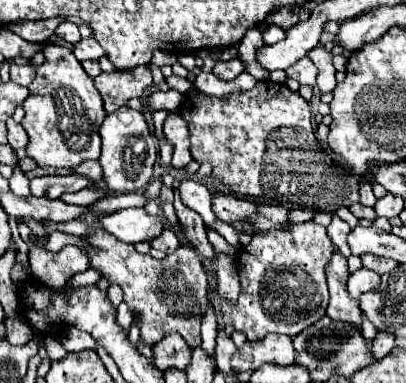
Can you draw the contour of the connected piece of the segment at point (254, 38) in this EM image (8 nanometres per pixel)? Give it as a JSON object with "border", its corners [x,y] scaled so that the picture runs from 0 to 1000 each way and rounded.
{"border":[[[616,73],[606,99],[591,110],[591,151],[606,162],[606,183],[631,198],[635,209],[650,209],[665,198],[665,188],[655,188],[655,178],[645,183],[631,162],[631,136],[650,120],[650,104],[645,104],[645,89],[635,73]]]}

